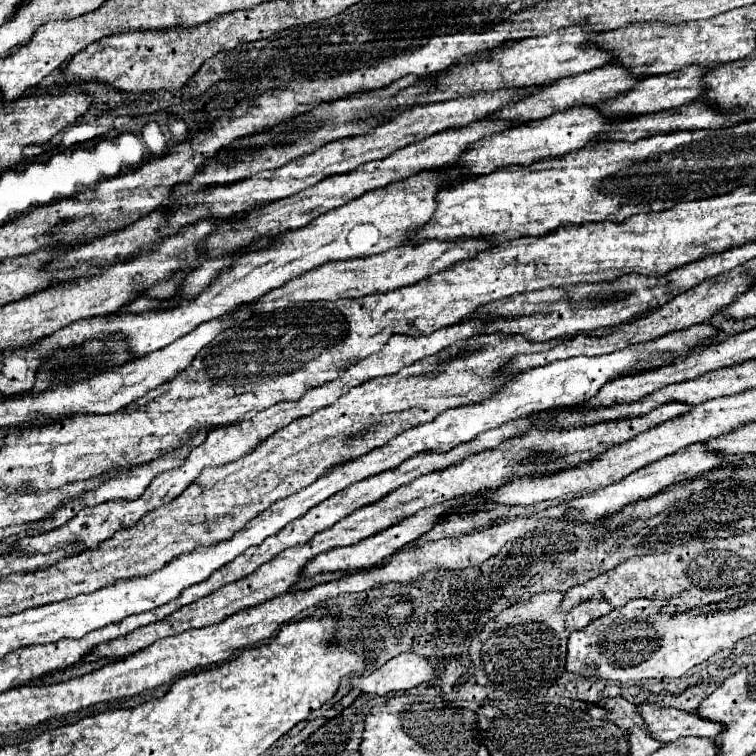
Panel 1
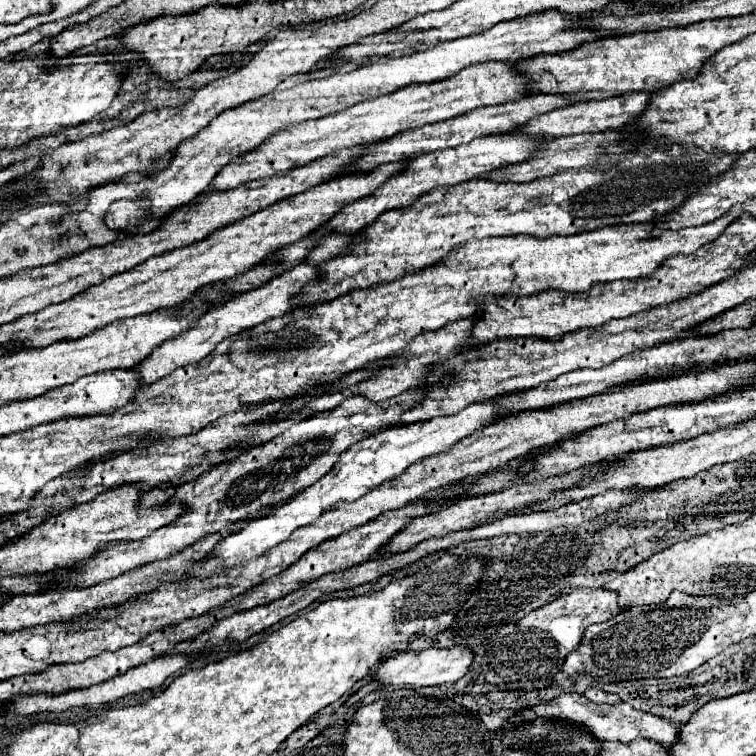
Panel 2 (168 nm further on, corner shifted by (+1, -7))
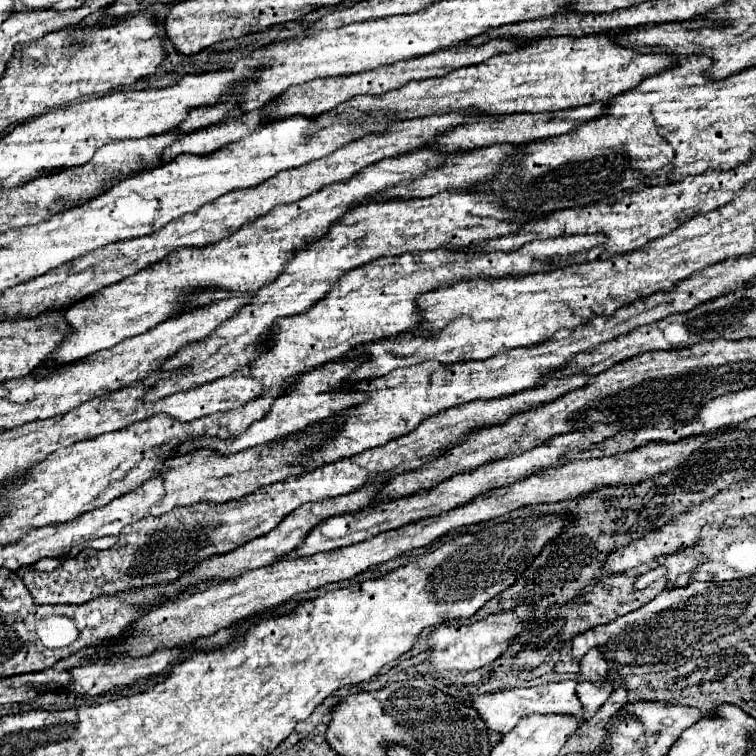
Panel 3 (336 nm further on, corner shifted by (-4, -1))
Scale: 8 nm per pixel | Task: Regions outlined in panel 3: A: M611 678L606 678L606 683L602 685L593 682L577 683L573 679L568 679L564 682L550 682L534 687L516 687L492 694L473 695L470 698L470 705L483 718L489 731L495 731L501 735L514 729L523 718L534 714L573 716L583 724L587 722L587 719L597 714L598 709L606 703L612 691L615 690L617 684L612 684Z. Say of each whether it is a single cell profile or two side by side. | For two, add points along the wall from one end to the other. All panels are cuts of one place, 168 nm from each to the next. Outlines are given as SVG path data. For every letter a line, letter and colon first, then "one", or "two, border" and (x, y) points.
A: two, border (577, 683), (575, 685), (575, 693), (583, 708), (583, 716), (586, 719)

